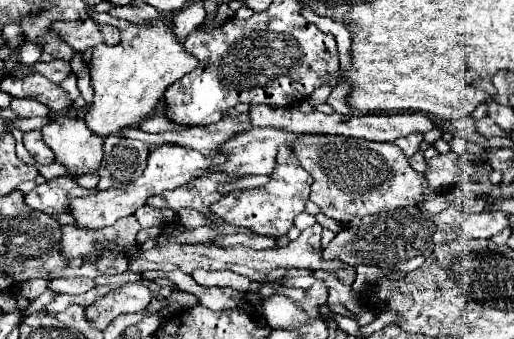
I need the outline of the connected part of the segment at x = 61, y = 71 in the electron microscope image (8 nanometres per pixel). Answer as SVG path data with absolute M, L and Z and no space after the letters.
M54 59L50 63L34 63L32 65L38 73L42 73L44 77L50 77L52 83L60 83L72 69L70 69L70 63L68 61L62 61L62 59Z

